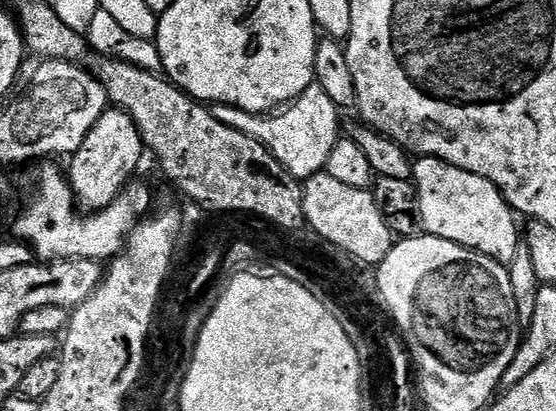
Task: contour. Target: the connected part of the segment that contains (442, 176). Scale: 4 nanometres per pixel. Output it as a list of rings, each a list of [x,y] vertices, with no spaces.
[[[431,156],[414,161],[413,183],[426,235],[471,248],[501,265],[511,265],[521,247],[521,228],[515,225],[516,213],[511,211],[496,184]]]

